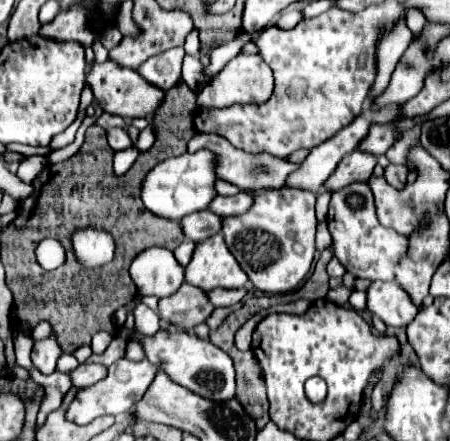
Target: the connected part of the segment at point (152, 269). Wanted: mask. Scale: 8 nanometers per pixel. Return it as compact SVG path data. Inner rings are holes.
M147 248L131 264L131 276L143 296L171 296L183 284L183 266L167 248Z

